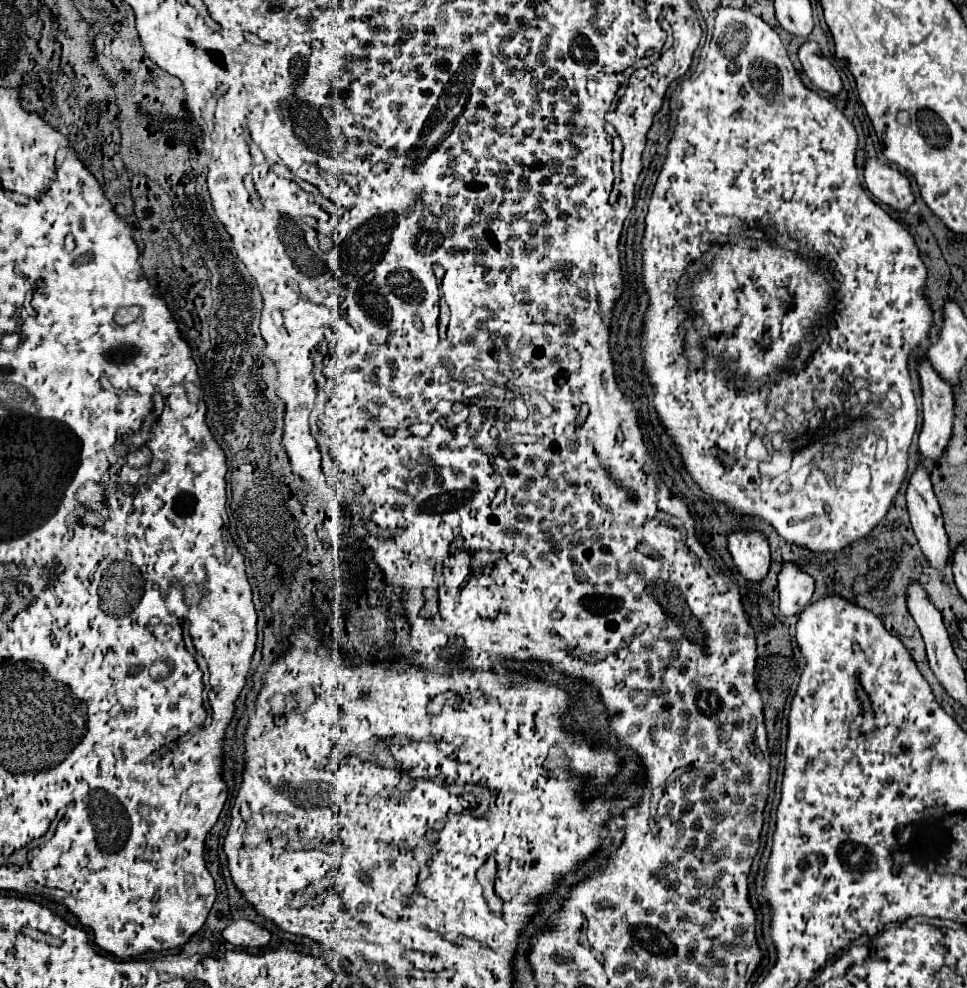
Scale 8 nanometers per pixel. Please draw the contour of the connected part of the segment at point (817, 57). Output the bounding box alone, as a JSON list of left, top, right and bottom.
[799,41,841,93]

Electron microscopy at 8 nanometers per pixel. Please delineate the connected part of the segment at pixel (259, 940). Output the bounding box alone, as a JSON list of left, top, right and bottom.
[223,919,271,947]

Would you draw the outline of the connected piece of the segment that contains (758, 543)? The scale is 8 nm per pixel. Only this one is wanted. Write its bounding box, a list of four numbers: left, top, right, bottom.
[729,529,769,581]

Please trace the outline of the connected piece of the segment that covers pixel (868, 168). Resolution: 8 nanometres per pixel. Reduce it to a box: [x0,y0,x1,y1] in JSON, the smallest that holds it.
[863,159,915,211]

